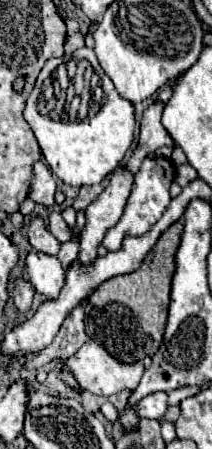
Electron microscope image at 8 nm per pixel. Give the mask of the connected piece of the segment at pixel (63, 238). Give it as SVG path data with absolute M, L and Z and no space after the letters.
M50 213L50 217L48 217L48 229L50 229L50 233L60 243L66 243L66 241L70 241L74 237L74 231L66 225L66 221L62 219L60 213Z

